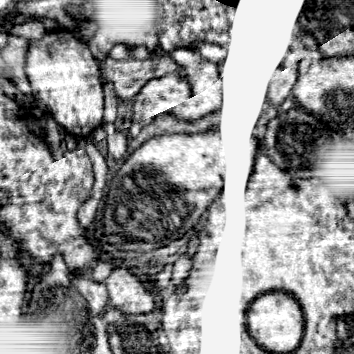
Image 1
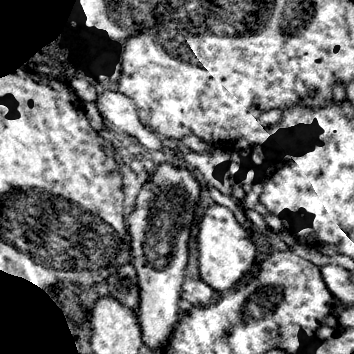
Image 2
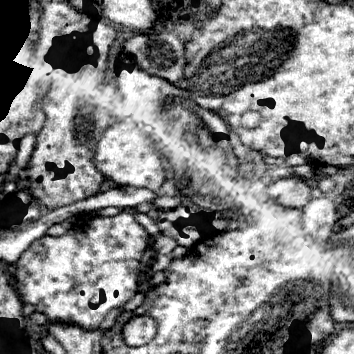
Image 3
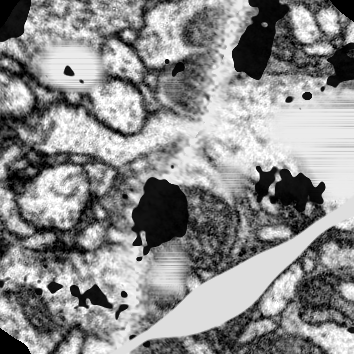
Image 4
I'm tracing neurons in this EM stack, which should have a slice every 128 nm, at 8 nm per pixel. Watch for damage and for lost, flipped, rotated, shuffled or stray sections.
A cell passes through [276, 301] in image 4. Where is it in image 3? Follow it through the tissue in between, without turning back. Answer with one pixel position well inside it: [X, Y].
[293, 192]

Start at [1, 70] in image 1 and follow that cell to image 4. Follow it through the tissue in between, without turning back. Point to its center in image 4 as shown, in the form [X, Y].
[46, 238]

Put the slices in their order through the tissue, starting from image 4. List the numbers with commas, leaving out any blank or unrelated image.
4, 1, 3, 2

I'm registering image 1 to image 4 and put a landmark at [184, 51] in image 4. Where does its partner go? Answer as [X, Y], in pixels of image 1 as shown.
[326, 108]

